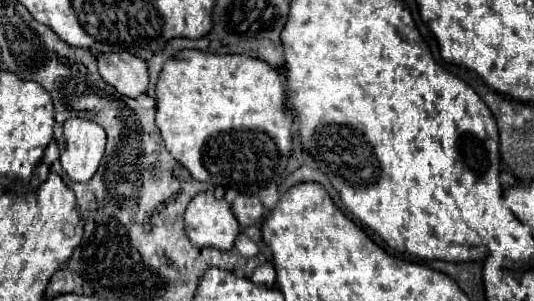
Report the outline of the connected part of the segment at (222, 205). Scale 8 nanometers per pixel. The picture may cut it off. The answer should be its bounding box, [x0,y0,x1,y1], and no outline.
[184,192,240,250]

